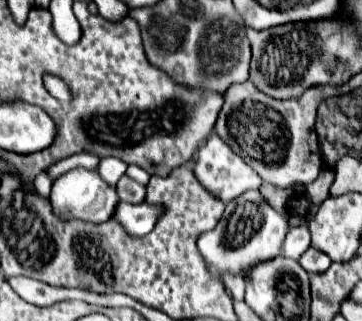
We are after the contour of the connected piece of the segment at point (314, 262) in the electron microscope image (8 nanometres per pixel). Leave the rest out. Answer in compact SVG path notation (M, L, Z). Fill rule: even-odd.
M309 247L309 249L301 255L299 263L301 263L301 267L303 267L307 273L323 273L323 271L327 271L329 265L331 265L329 257L327 257L325 253L313 249L313 247Z

